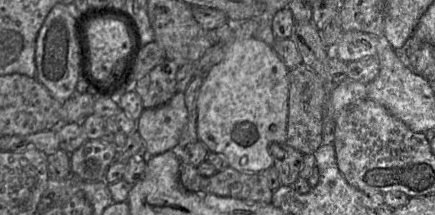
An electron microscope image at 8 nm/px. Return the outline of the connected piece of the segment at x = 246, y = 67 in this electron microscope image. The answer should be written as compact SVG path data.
M224 23L217 27L215 30L208 31L212 36L213 40L223 44L224 57L216 65L212 66L209 71L205 74L202 86L200 87L197 97L197 137L210 152L222 154L227 158L229 167L244 173L260 173L266 169L269 169L274 165L274 161L269 152L269 145L273 142L285 144L287 141L287 125L288 125L288 98L289 98L289 72L290 70L286 67L283 61L279 58L277 53L274 51L272 46L269 46L265 42L256 39L255 37L248 39L234 39L233 23Z

